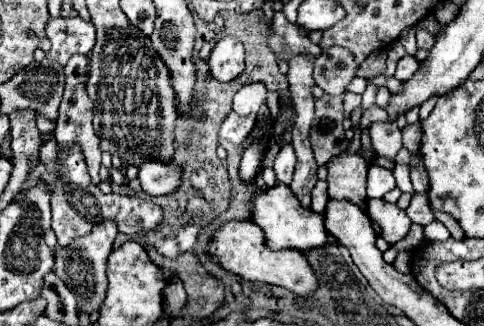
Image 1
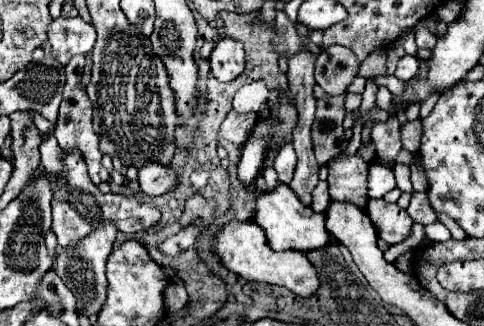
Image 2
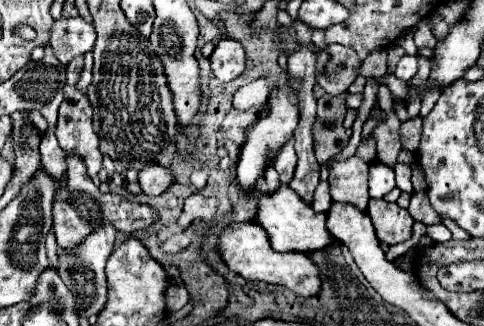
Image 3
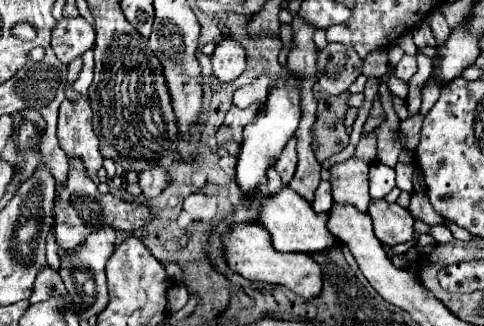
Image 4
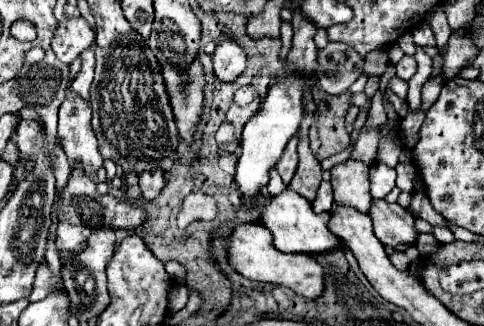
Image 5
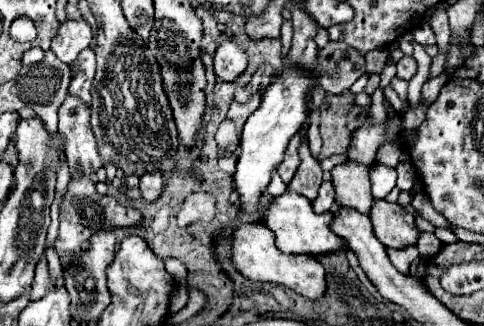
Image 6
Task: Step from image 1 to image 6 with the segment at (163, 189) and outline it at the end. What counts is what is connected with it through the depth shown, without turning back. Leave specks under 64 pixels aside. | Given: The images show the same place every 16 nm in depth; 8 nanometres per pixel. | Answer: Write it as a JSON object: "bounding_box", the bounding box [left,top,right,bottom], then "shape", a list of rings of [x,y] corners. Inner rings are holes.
{"bounding_box":[140,170,164,202],"shape":[[[156,170],[156,172],[146,172],[140,176],[140,192],[142,192],[142,198],[146,202],[154,202],[160,192],[164,188],[164,178],[162,178],[162,172]]]}

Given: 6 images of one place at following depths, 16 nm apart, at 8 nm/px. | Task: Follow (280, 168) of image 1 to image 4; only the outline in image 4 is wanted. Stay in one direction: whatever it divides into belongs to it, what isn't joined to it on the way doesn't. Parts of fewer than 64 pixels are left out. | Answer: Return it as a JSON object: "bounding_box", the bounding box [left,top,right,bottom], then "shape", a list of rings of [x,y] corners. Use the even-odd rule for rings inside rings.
{"bounding_box":[274,138,298,184],"shape":[[[292,138],[292,140],[284,146],[284,152],[280,154],[280,160],[276,160],[276,164],[274,164],[274,168],[276,168],[276,172],[280,174],[280,178],[282,178],[284,184],[288,184],[288,182],[292,180],[294,172],[296,172],[296,162],[298,162],[298,158],[296,158],[294,144],[296,144],[296,138]]]}

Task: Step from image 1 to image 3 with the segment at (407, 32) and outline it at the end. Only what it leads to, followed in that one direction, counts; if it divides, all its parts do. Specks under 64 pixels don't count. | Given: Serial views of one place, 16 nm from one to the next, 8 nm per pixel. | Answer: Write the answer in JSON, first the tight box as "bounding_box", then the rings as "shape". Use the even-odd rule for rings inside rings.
{"bounding_box":[398,28,418,56],"shape":[[[409,28],[403,32],[403,35],[400,36],[398,39],[398,44],[404,49],[405,53],[408,55],[415,56],[418,53],[418,48],[414,42],[414,31],[413,29]]]}

